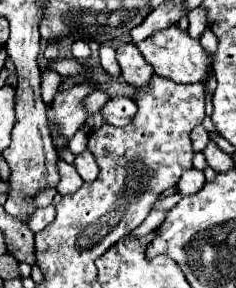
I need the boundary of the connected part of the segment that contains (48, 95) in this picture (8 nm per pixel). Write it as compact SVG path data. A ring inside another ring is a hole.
M42 71L42 99L44 103L52 103L52 97L56 95L58 87L62 83L62 77L56 71Z

